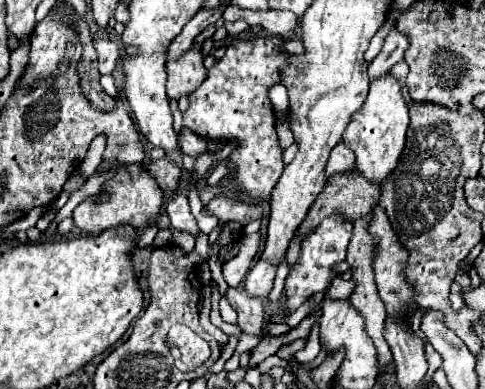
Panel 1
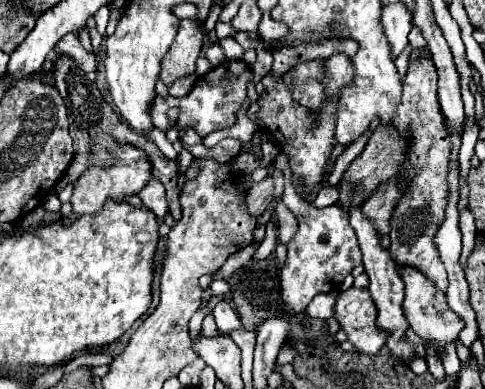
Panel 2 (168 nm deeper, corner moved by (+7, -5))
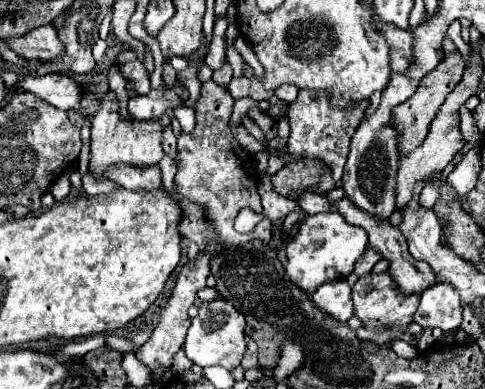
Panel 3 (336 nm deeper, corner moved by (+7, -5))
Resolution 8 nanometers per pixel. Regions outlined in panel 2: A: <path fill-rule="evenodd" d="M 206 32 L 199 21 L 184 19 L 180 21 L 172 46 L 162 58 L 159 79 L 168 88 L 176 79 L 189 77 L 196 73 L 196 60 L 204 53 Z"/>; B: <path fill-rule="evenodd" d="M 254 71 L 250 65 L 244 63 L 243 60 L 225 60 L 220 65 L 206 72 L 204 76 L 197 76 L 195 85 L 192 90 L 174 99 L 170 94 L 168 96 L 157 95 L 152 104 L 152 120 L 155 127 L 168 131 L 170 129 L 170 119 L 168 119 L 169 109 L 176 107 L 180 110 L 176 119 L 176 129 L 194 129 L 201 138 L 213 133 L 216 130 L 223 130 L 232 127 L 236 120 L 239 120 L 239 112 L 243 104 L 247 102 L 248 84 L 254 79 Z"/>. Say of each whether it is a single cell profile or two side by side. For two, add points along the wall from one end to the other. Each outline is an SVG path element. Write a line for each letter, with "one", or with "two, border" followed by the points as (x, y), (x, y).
A: one
B: one

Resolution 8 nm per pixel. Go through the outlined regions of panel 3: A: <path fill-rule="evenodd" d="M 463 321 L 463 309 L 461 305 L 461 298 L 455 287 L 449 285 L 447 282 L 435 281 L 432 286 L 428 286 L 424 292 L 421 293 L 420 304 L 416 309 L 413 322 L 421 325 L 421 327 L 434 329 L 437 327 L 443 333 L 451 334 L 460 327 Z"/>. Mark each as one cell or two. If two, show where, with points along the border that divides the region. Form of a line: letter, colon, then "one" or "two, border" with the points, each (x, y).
A: one

